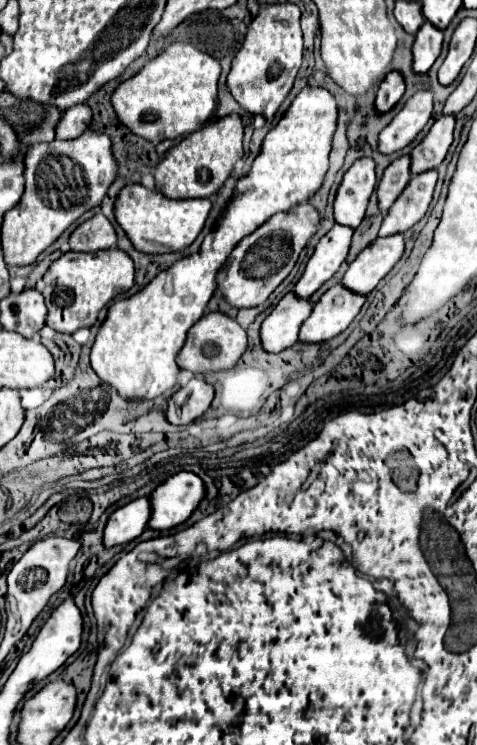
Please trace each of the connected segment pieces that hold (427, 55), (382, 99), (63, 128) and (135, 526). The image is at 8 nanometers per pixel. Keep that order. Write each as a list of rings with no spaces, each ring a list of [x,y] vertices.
[[[424,22],[424,26],[416,32],[416,42],[412,48],[414,52],[412,70],[416,74],[426,74],[440,56],[440,48],[442,48],[442,32],[436,26]]]
[[[390,72],[380,88],[378,88],[378,96],[376,96],[376,112],[384,114],[388,110],[392,110],[400,98],[404,94],[404,78],[400,76],[400,72]]]
[[[76,104],[62,114],[56,124],[56,140],[74,140],[82,136],[92,120],[92,110],[88,104]]]
[[[148,496],[136,498],[126,506],[114,510],[106,522],[104,546],[112,548],[116,544],[128,544],[134,538],[138,538],[150,520],[150,512],[152,504]]]

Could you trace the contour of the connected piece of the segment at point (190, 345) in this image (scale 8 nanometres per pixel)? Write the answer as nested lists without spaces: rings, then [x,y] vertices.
[[[206,312],[190,330],[188,338],[184,342],[184,348],[178,352],[176,362],[180,368],[198,374],[208,374],[208,372],[218,372],[218,370],[228,370],[234,368],[240,356],[246,350],[246,330],[232,318],[228,318],[222,312]]]

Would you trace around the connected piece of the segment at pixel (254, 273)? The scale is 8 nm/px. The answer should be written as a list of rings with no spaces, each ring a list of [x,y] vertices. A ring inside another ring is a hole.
[[[304,202],[296,204],[288,212],[278,212],[272,220],[268,220],[268,224],[262,224],[260,230],[246,236],[218,274],[218,286],[224,292],[226,302],[236,308],[252,308],[266,302],[266,298],[290,274],[302,248],[306,248],[314,232],[318,232],[320,222],[320,212],[312,204]]]

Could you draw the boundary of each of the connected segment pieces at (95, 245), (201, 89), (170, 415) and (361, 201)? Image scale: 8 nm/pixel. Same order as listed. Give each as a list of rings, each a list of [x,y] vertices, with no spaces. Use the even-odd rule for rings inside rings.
[[[96,214],[82,222],[70,234],[70,250],[74,252],[98,252],[116,246],[116,232],[104,214]]]
[[[172,42],[138,74],[118,84],[112,94],[116,116],[130,132],[150,142],[174,140],[204,126],[216,108],[220,62],[184,42]]]
[[[192,378],[168,400],[164,416],[170,424],[176,426],[190,424],[208,410],[212,398],[214,398],[214,388],[206,384],[204,378]]]
[[[360,158],[344,174],[334,200],[334,218],[338,224],[358,228],[362,222],[370,194],[376,186],[374,168],[376,164],[372,158]]]

